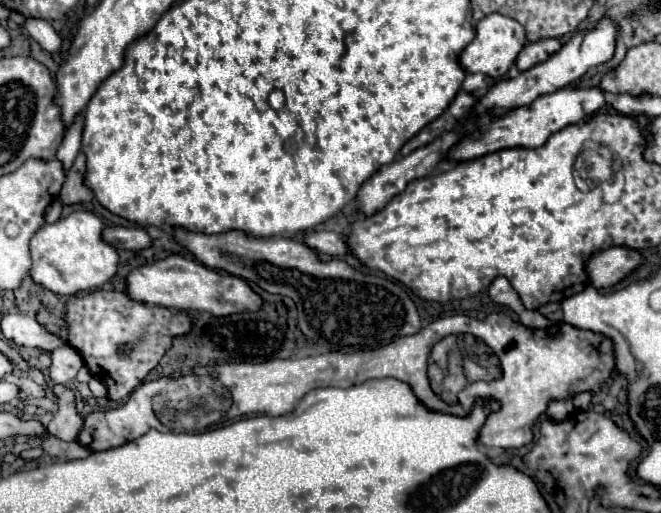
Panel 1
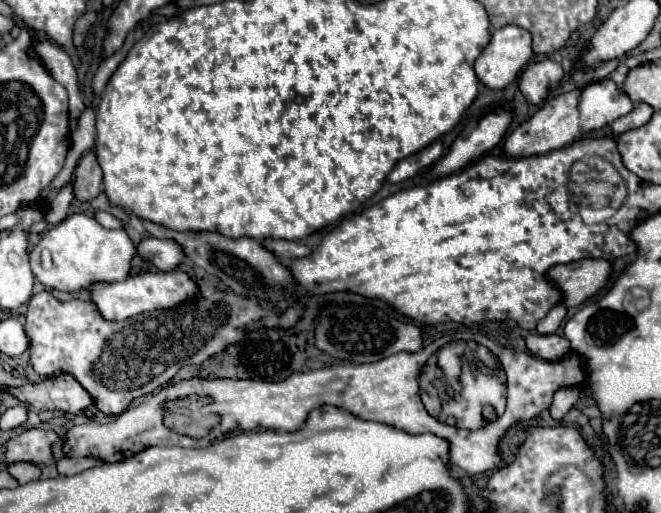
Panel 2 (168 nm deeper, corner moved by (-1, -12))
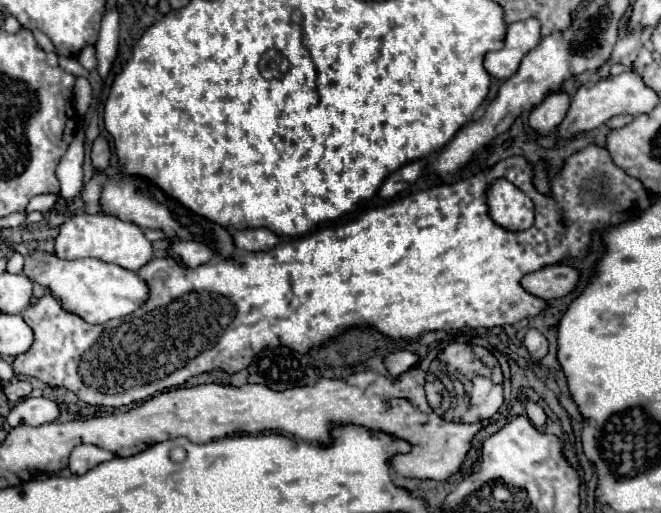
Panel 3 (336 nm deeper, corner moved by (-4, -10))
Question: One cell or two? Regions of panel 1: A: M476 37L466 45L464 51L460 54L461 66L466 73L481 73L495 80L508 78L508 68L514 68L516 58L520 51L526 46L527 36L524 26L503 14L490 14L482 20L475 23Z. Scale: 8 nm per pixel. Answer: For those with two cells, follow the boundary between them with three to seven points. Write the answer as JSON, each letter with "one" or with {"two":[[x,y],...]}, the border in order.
{"A":"one"}

